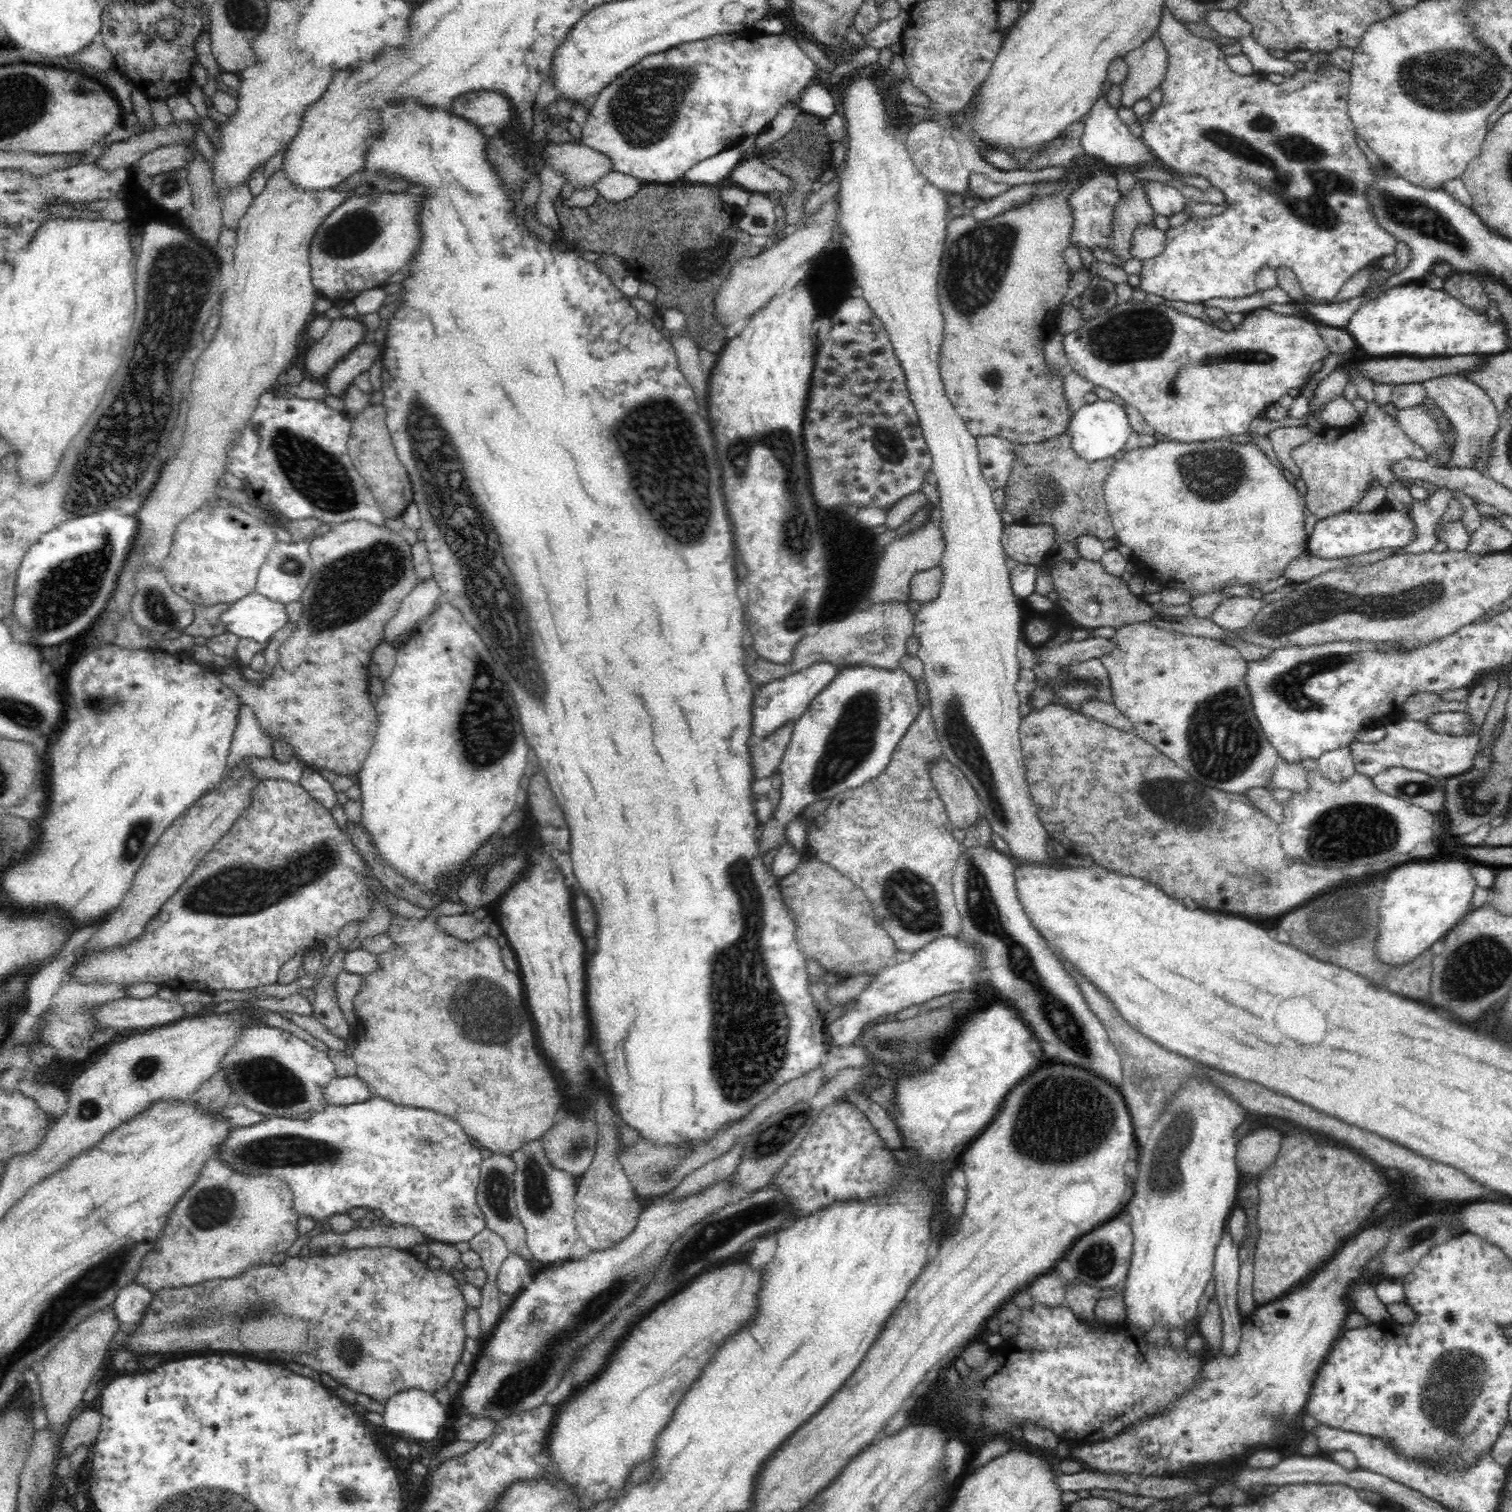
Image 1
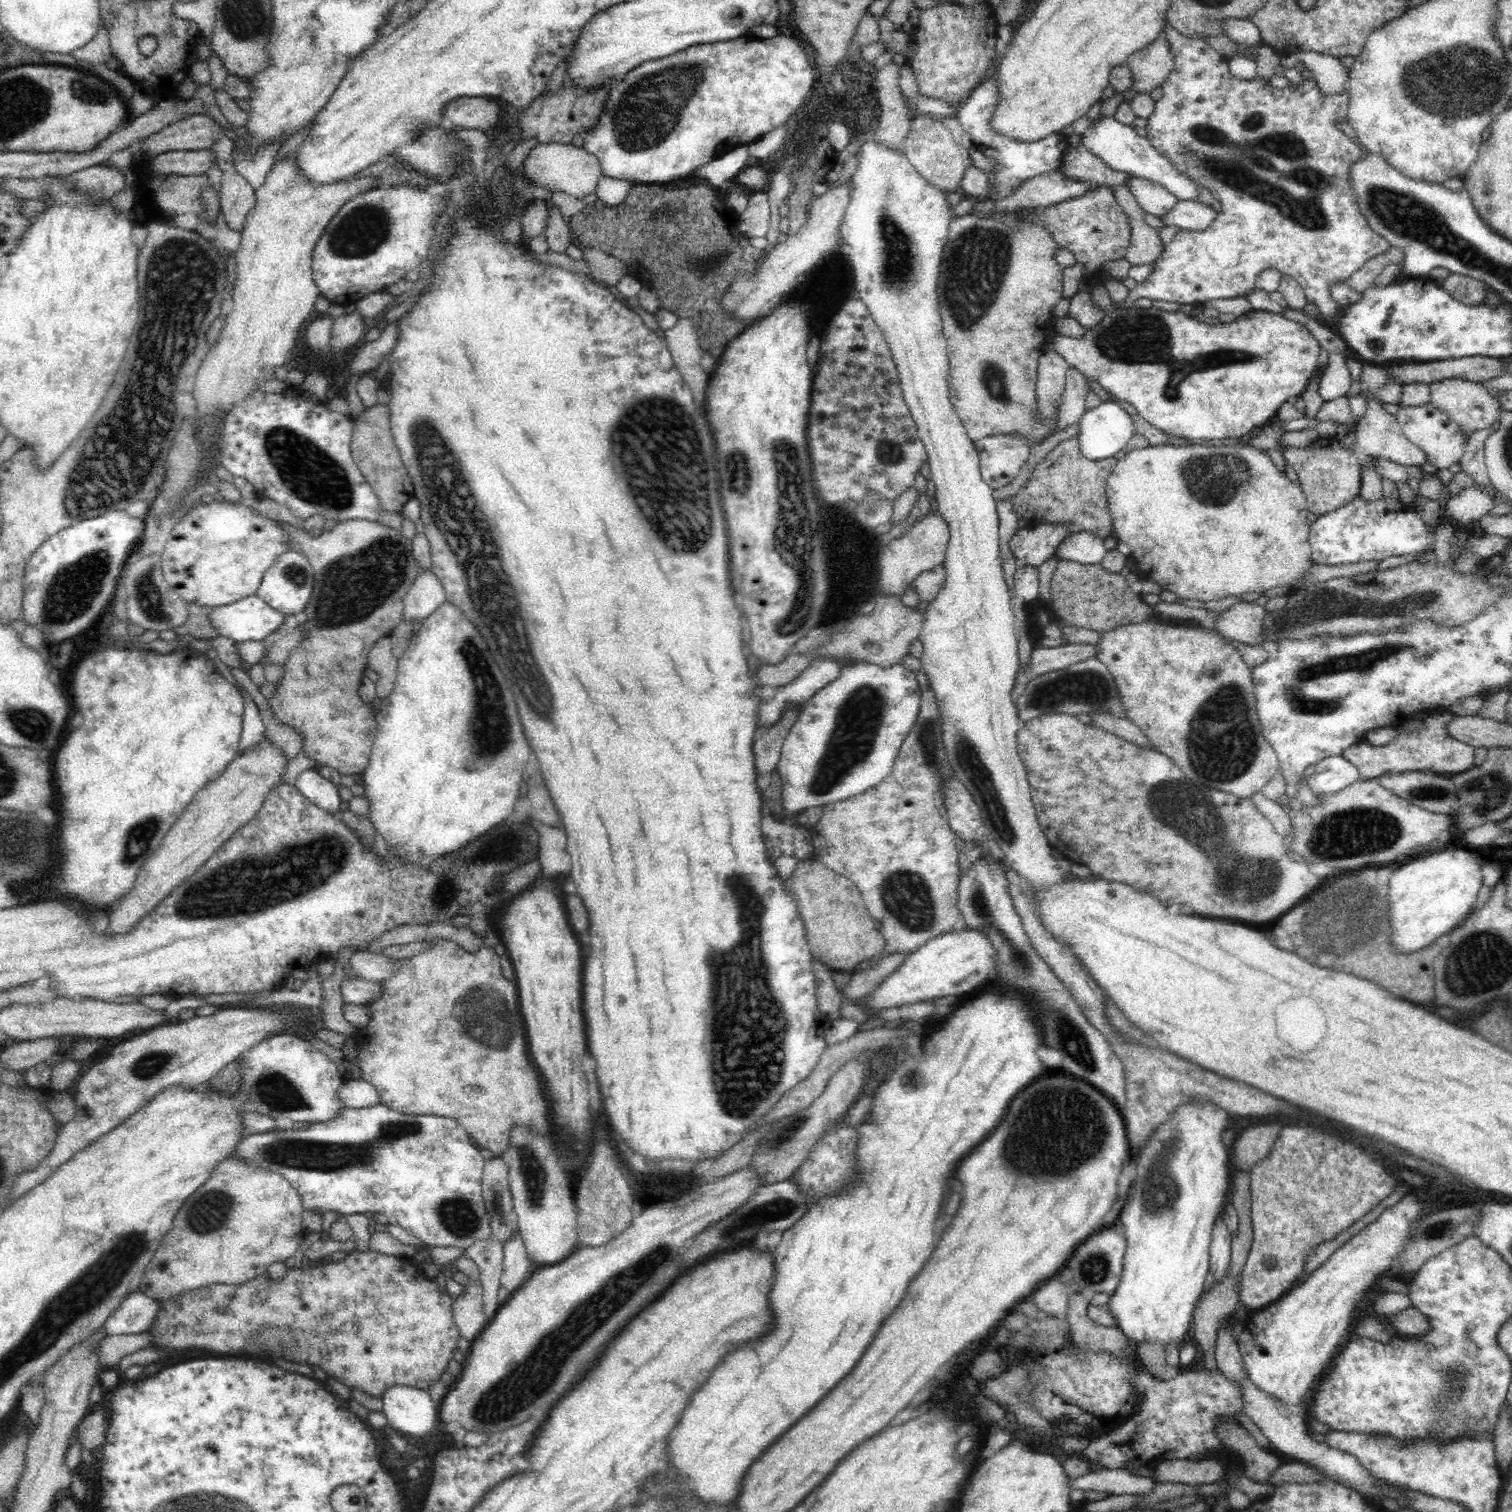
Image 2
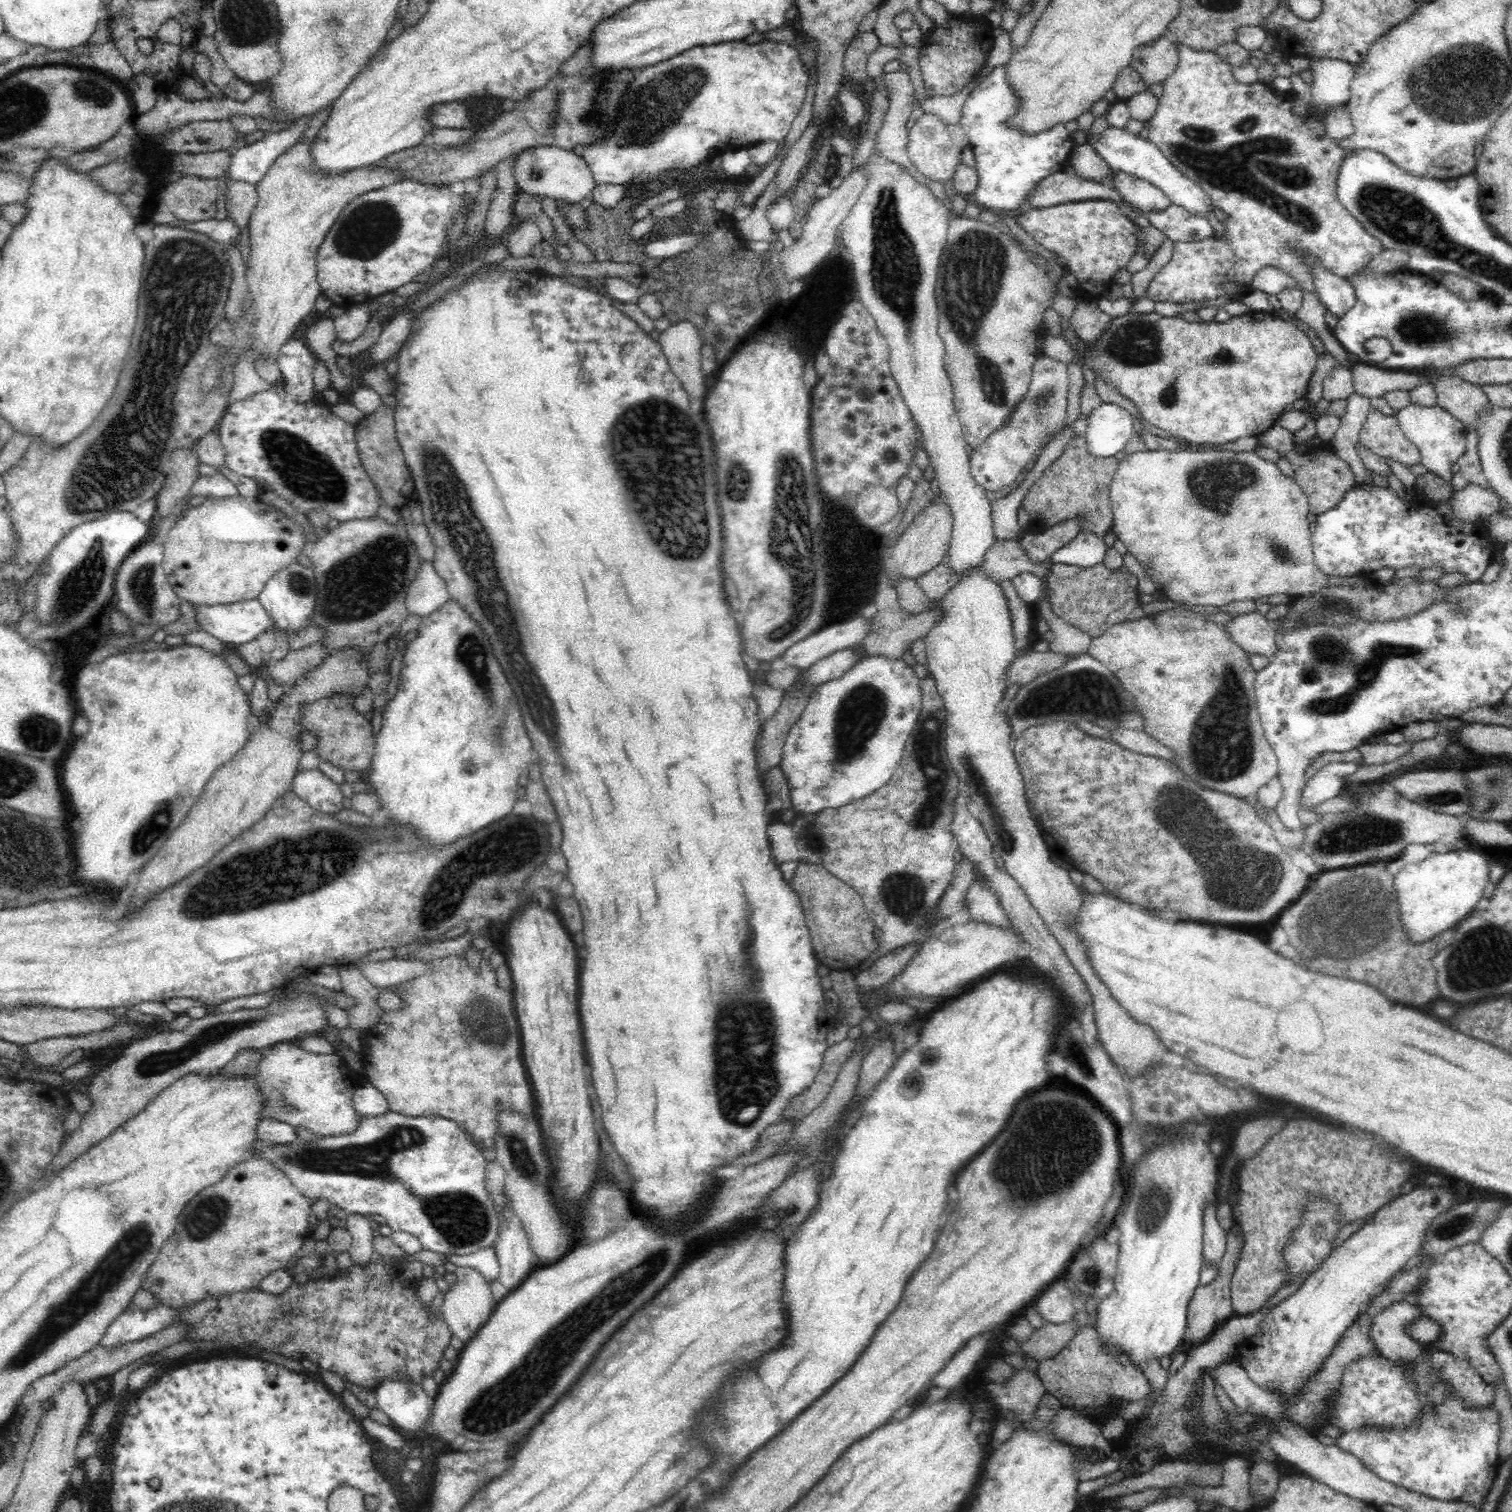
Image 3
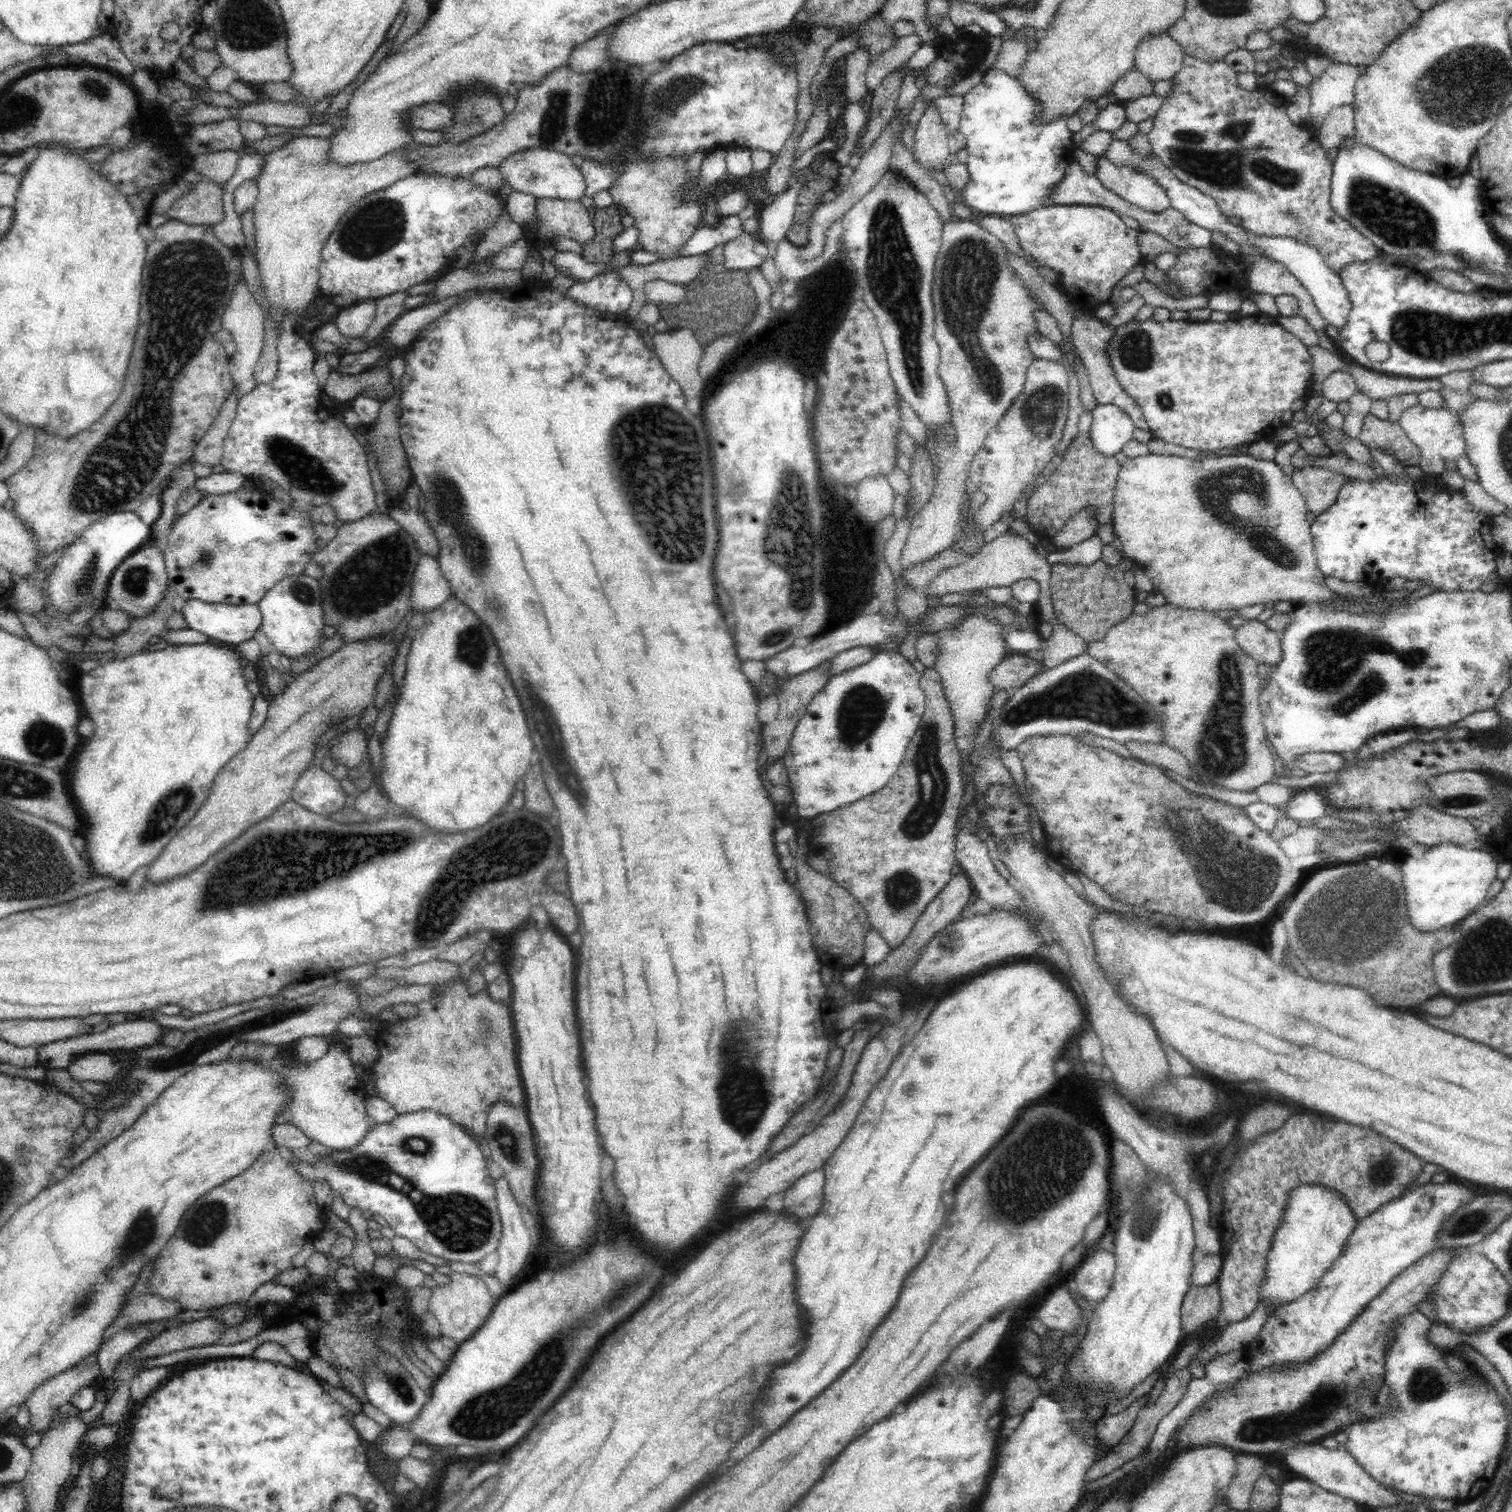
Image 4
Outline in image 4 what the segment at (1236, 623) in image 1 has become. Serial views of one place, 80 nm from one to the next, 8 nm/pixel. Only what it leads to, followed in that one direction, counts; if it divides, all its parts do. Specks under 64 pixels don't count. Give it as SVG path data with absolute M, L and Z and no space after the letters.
M1249 619L1235 630L1235 637L1242 650L1258 664L1270 666L1271 670L1281 661L1281 637L1264 623Z

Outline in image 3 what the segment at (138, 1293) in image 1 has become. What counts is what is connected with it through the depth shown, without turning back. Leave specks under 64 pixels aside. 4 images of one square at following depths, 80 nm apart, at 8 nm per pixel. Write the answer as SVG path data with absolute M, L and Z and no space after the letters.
M159 1305L145 1313L130 1311L127 1308L108 1326L99 1342L100 1347L104 1351L111 1351L114 1347L148 1338L168 1328L176 1316L178 1316L178 1312L166 1305Z

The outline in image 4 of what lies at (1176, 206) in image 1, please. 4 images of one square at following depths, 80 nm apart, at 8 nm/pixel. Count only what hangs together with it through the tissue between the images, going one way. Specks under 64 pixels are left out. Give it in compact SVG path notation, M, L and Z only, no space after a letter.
M1105 155L1096 157L1096 172L1094 176L1110 191L1118 197L1122 197L1126 202L1138 206L1138 208L1154 214L1160 214L1168 210L1171 206L1170 197L1167 192L1157 184L1154 176L1150 176L1147 172L1139 170L1139 168L1130 168L1124 162L1124 166L1117 166Z

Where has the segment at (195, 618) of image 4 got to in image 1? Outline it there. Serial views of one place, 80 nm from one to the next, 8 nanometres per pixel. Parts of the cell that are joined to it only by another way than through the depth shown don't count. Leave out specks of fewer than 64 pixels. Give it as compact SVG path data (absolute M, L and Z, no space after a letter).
M258 591L251 592L232 603L228 610L224 610L220 616L220 623L226 627L224 632L232 633L239 639L252 639L260 644L266 644L274 635L288 624L286 607L278 601L270 601L268 597L260 595Z

